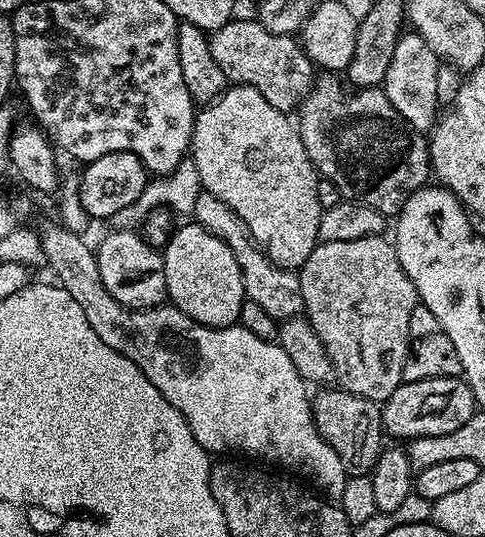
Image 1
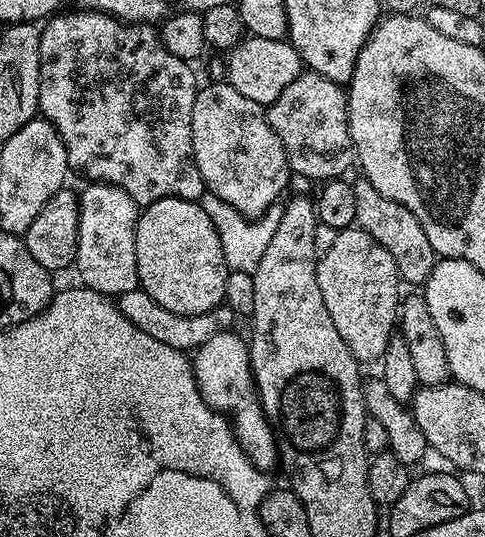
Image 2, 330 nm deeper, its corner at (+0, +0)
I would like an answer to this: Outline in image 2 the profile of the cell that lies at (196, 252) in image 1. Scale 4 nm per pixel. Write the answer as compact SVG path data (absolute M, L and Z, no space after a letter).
M162 198L155 200L141 211L136 223L136 253L138 254L138 278L140 287L158 306L174 310L174 314L206 314L224 304L226 278L230 271L222 254L222 242L218 242L218 230L210 222L206 210L195 200Z

